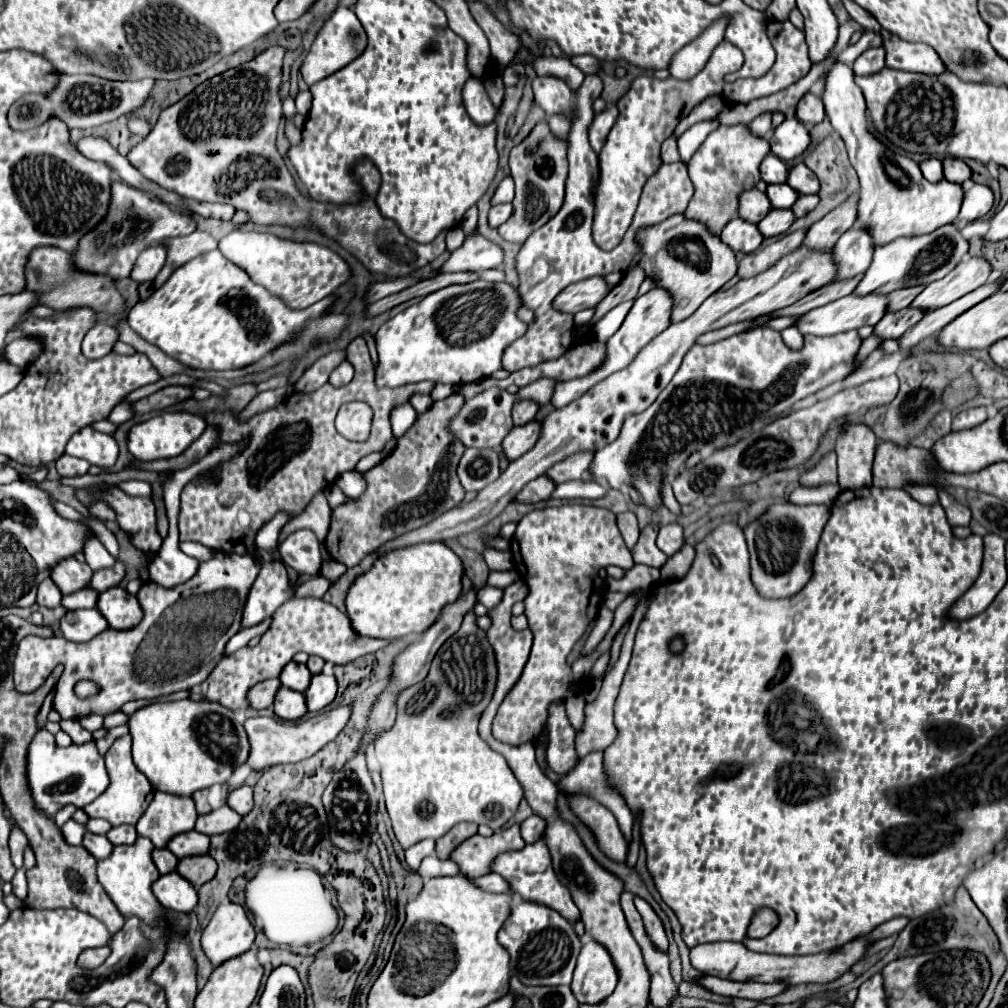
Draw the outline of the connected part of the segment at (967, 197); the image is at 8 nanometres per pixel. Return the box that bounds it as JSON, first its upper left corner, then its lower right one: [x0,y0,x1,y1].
[958,185,994,221]

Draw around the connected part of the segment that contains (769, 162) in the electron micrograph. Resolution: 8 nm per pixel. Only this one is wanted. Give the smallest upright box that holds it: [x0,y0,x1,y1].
[760,155,788,183]

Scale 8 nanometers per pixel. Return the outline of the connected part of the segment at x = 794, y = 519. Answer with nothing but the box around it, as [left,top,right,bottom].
[744,501,828,597]

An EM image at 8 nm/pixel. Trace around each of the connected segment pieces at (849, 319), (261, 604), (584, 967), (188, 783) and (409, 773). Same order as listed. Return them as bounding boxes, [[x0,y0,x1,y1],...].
[[796,295,888,335],[242,561,298,627],[570,939,618,1005],[128,701,248,795],[376,617,524,849]]

